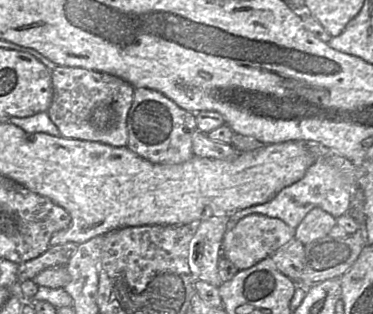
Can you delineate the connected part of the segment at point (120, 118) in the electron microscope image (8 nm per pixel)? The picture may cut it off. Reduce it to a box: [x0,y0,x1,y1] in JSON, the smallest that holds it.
[47,66,135,146]

